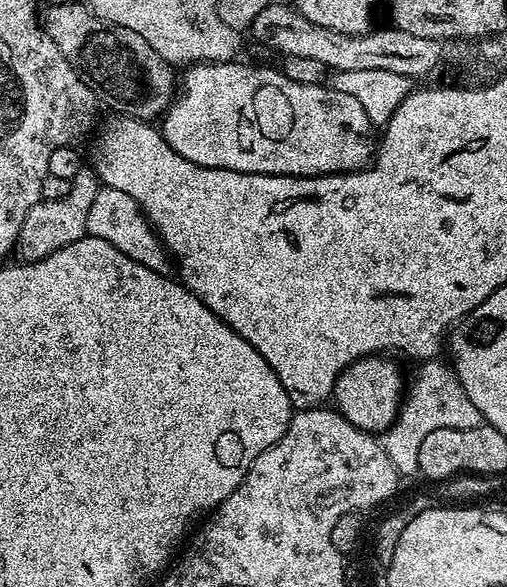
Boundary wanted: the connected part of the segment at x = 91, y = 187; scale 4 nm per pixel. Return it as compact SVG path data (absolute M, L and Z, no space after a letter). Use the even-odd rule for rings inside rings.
M84 170L76 174L71 181L69 194L60 200L43 200L35 204L29 214L25 214L25 222L21 226L21 234L17 245L17 256L20 261L43 260L49 254L61 250L61 246L69 246L87 235L87 219L89 206L93 206L93 198L97 198L101 181L94 171Z

